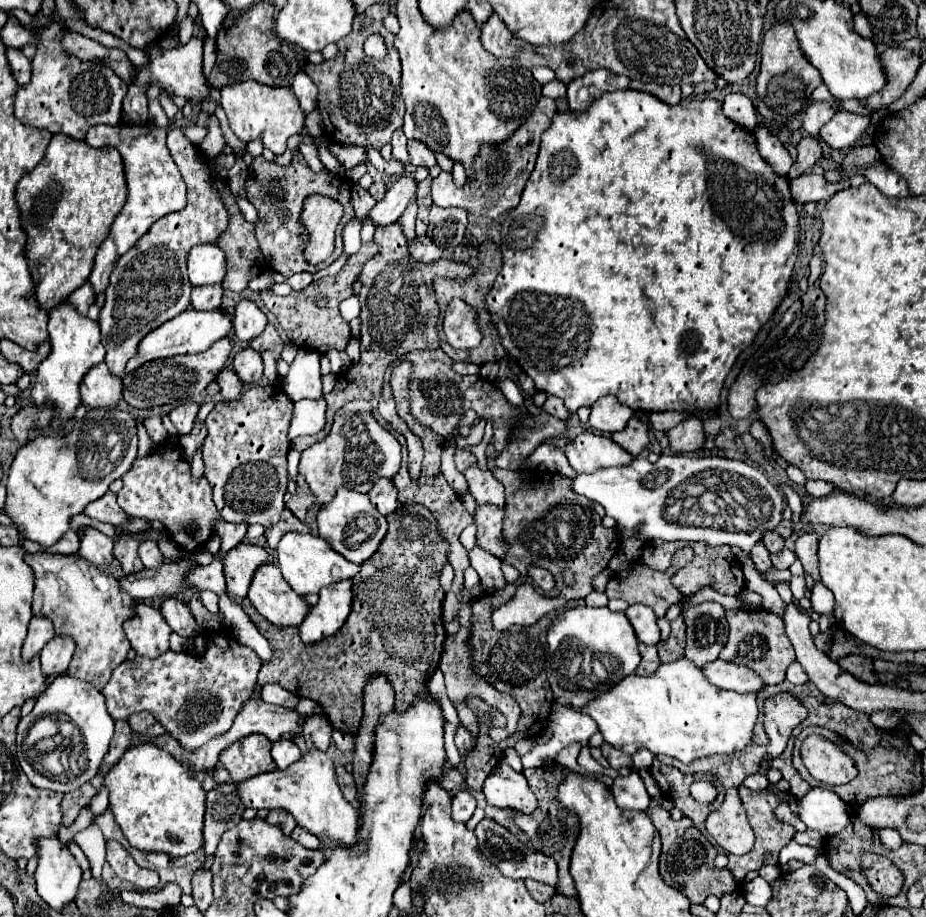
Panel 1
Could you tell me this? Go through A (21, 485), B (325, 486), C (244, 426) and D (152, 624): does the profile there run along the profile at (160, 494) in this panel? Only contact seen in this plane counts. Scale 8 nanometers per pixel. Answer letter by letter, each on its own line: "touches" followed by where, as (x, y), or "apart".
A: touches (131, 467)
B: apart
C: touches (212, 498)
D: apart

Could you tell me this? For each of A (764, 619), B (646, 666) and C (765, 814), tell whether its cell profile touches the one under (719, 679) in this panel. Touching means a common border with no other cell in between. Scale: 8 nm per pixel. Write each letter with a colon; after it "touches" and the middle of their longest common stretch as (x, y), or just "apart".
A: touches (745, 666)
B: apart
C: apart

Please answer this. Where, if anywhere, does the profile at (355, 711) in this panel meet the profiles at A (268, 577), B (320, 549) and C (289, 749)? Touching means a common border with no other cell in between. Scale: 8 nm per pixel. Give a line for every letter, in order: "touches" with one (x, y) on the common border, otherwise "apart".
A: touches (266, 619)
B: touches (357, 572)
C: apart

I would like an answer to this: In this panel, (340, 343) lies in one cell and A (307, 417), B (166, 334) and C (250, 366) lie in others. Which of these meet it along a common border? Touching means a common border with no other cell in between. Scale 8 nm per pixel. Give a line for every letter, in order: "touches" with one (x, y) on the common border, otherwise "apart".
A: apart
B: apart
C: apart

